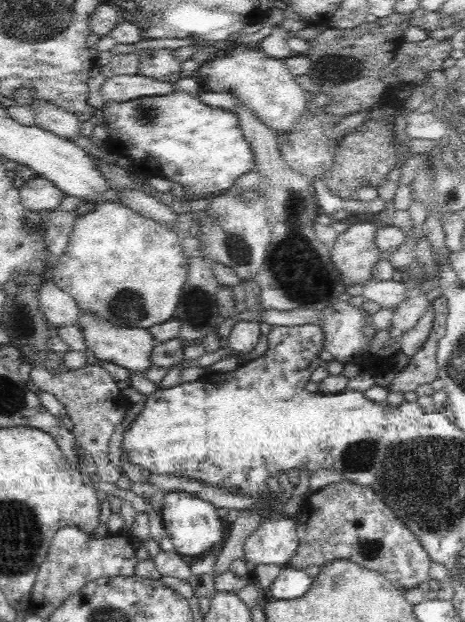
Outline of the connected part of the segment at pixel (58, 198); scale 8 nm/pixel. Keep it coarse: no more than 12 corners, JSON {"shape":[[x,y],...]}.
{"shape":[[46,178],[19,188],[22,205],[55,211],[67,195]]}

